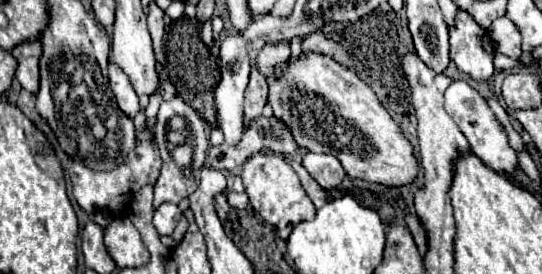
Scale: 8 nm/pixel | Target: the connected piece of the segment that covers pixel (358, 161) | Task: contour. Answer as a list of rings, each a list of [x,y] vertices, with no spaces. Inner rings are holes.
[[[302,52],[298,58],[276,64],[266,82],[274,116],[284,122],[300,148],[336,156],[352,178],[386,186],[402,186],[416,178],[418,162],[400,126],[378,102],[372,88],[334,58]]]

